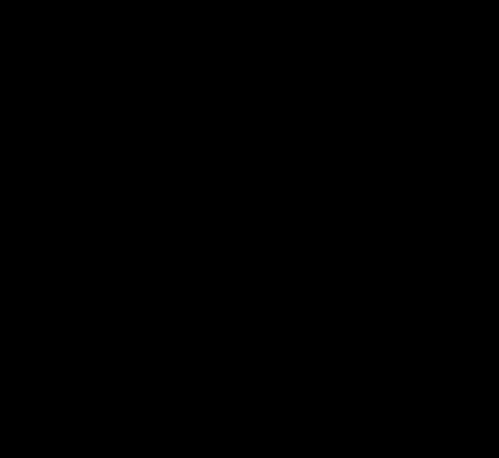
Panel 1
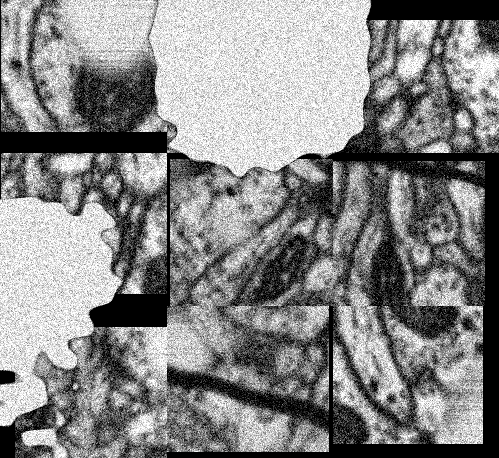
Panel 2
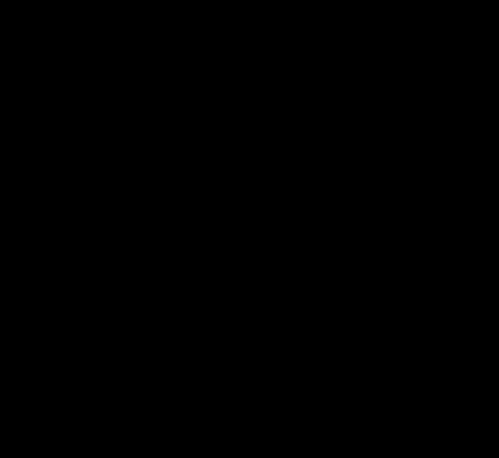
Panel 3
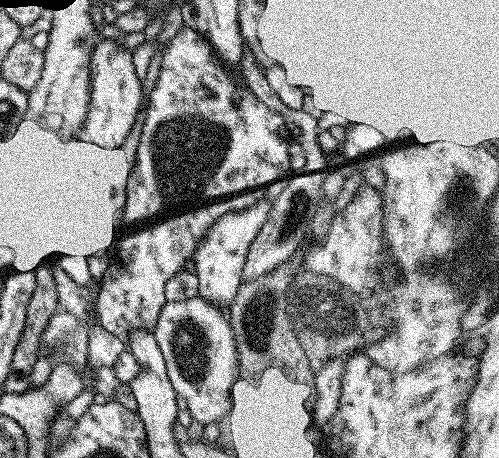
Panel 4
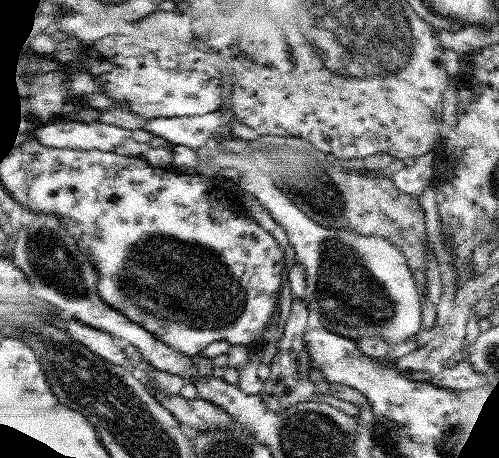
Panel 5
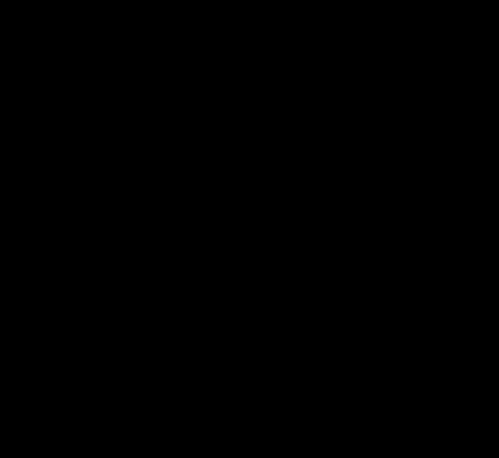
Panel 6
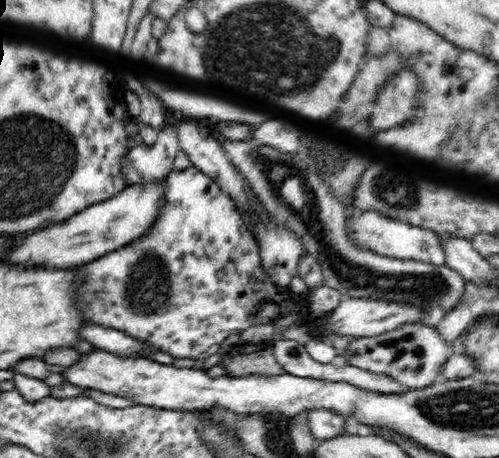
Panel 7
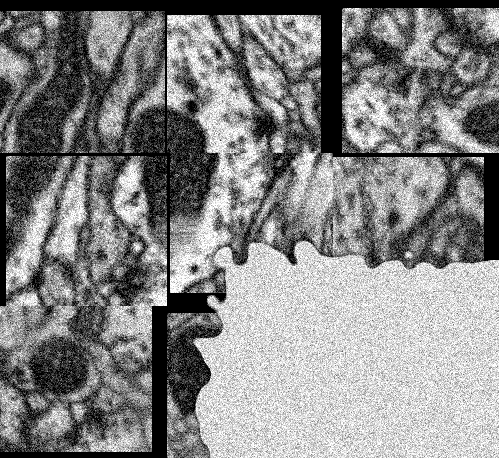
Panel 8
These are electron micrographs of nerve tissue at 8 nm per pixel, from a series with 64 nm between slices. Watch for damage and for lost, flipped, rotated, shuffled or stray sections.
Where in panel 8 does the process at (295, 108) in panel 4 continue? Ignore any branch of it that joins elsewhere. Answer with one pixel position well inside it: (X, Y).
(265, 75)

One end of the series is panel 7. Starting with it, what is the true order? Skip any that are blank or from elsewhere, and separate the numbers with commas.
7, 2, 4, 8, 5

